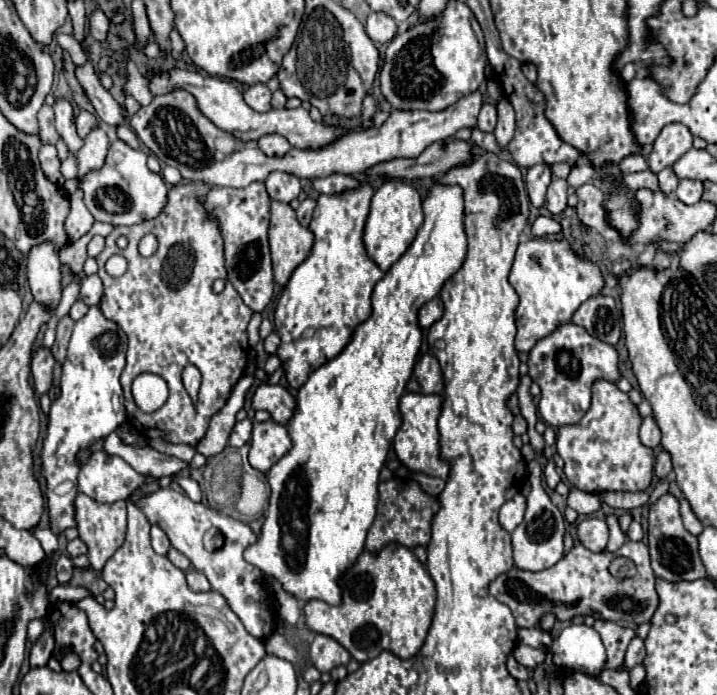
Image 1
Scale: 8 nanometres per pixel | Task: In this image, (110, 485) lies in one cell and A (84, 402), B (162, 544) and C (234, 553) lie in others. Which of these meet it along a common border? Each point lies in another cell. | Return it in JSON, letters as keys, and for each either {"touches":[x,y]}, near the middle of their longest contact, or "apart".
{"A":{"touches":[77,479]},"B":"apart","C":{"touches":[132,492]}}

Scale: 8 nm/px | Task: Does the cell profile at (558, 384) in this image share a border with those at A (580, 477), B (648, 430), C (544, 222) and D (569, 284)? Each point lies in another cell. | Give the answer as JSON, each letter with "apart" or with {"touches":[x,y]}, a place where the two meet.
{"A":{"touches":[590,402]},"B":"apart","C":"apart","D":{"touches":[548,334]}}

